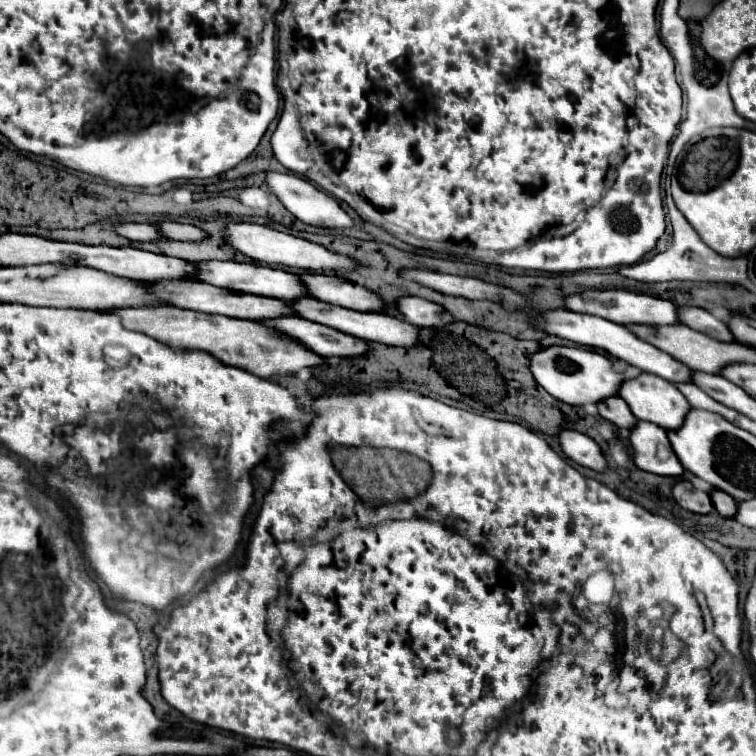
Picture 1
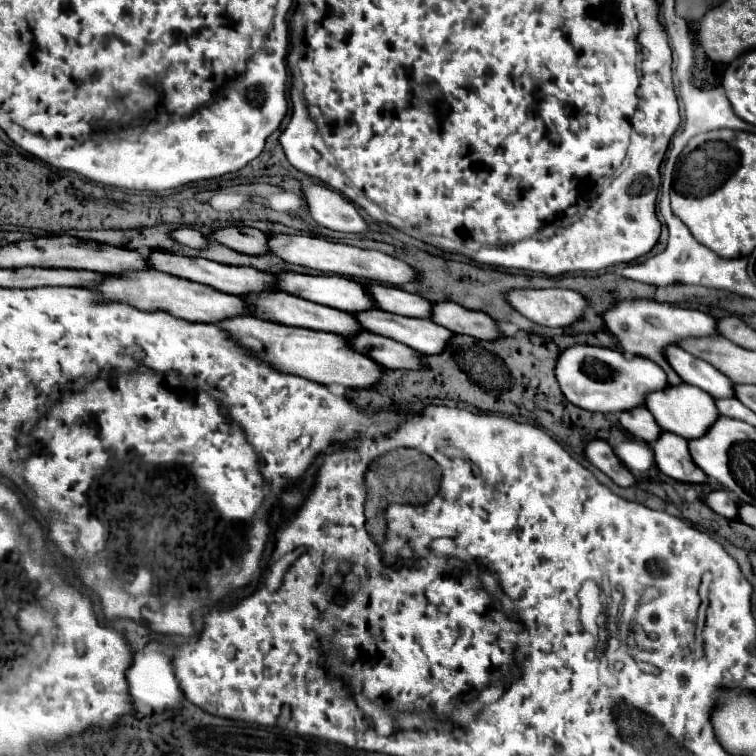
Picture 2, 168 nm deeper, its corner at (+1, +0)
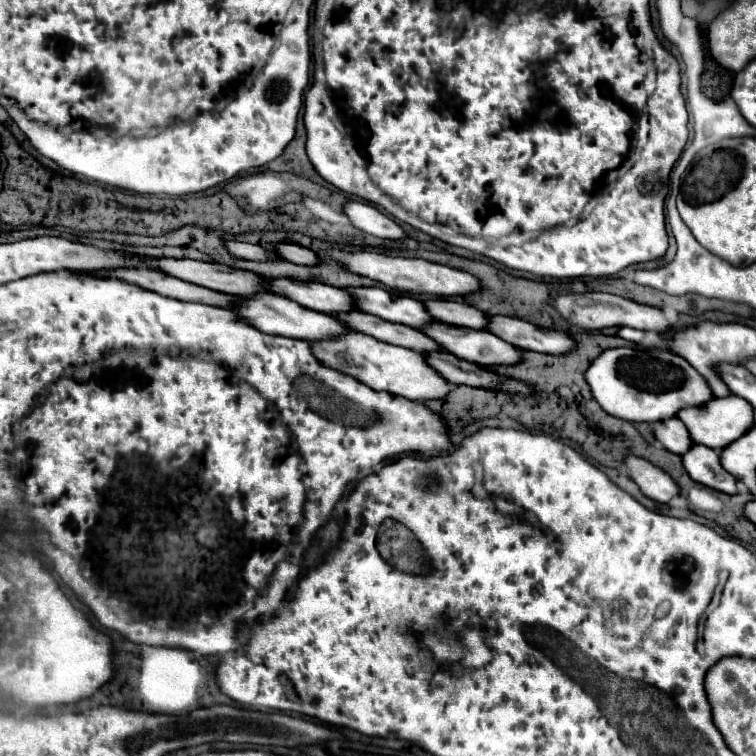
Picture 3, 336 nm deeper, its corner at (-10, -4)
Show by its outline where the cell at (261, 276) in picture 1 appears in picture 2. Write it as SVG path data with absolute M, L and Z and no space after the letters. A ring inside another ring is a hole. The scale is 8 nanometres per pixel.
M287 272L281 278L281 290L323 306L333 306L345 312L365 312L377 308L367 286L345 276L309 276Z

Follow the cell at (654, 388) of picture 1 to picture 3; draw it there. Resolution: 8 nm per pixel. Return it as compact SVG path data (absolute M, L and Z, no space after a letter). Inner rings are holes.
M730 394L728 398L712 398L712 402L706 402L704 406L690 406L680 410L680 414L676 414L676 418L680 418L684 422L684 426L688 428L688 432L692 434L692 440L696 444L704 444L708 448L714 450L722 450L724 446L728 446L728 442L734 442L736 438L740 438L748 428L752 428L752 406L748 406L746 400Z

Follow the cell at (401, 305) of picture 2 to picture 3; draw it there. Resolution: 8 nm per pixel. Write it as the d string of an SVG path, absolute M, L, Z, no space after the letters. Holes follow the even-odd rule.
M432 298L432 300L426 300L424 306L426 306L430 318L434 318L436 322L452 324L452 326L466 326L466 328L474 328L474 330L484 330L486 320L488 320L488 314L484 314L464 302Z

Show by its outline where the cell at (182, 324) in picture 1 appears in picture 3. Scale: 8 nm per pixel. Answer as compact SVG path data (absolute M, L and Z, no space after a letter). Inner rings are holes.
M348 332L340 334L340 338L326 338L324 342L310 342L312 356L320 360L324 366L332 370L340 370L358 382L364 382L372 390L384 390L408 400L430 400L444 398L450 390L450 384L440 378L422 358L420 352L412 352L408 348L392 346L386 342L378 342L370 336Z

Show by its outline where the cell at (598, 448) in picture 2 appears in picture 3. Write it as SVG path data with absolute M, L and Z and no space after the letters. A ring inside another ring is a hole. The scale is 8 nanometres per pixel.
M630 454L630 456L624 456L622 464L628 468L628 476L640 486L644 496L656 502L670 502L670 498L678 494L676 482L658 466L650 464L648 460Z

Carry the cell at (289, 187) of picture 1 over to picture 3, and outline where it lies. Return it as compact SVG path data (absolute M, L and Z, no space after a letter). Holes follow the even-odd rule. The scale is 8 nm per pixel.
M348 200L342 206L344 216L350 220L350 224L370 236L378 236L378 238L390 238L390 240L398 240L404 238L404 230L388 216L384 216L376 206L366 204L366 202L356 202L356 200Z

